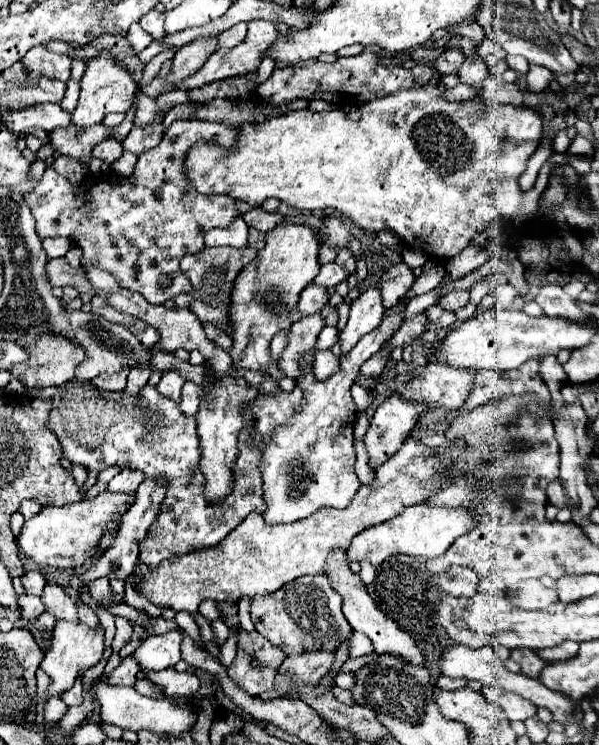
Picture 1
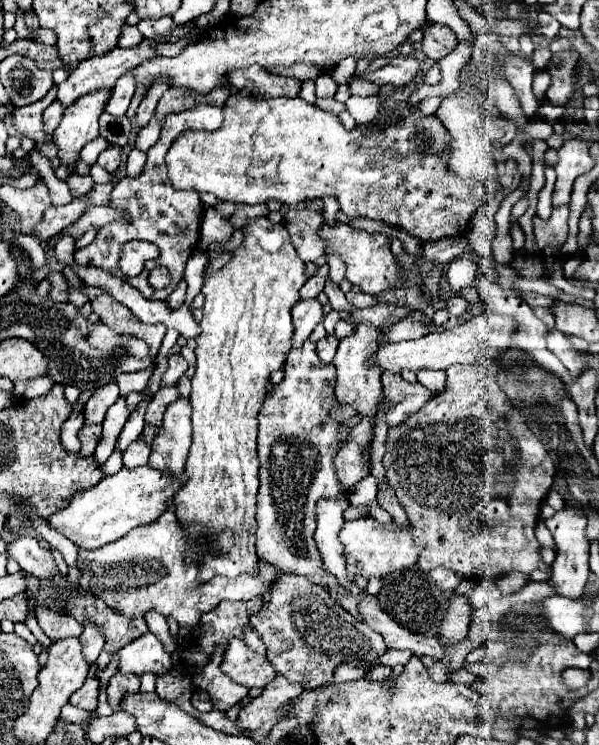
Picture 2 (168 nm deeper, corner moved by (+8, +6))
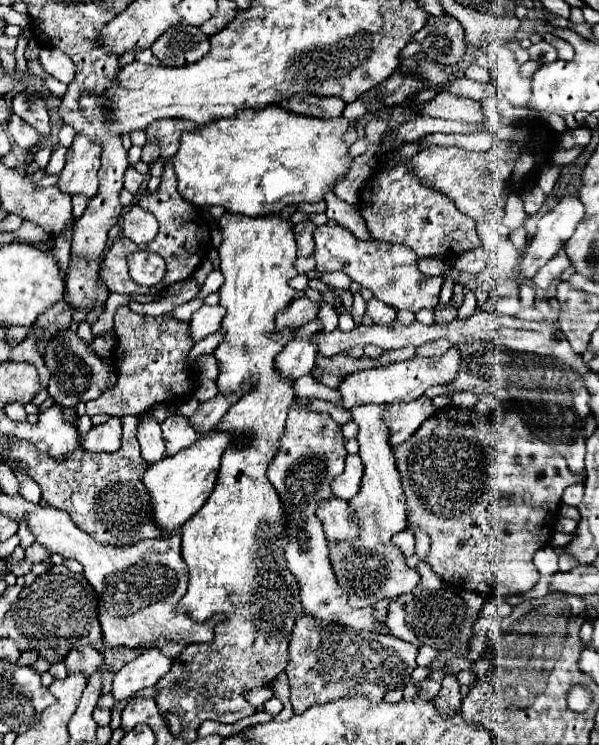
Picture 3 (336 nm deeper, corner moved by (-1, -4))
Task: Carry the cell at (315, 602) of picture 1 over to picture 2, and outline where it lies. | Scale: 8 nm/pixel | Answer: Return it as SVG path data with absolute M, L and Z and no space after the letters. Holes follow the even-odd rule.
M281 575L271 589L271 601L251 617L251 623L261 633L267 647L267 659L275 671L291 683L301 683L305 689L317 689L331 683L333 673L341 663L373 669L387 651L379 633L357 621L337 605L323 587L313 585L301 575Z

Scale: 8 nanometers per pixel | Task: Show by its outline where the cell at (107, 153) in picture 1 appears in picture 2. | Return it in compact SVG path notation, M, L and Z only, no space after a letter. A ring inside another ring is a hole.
M111 145L109 149L105 149L105 151L99 155L97 163L99 163L105 171L109 171L109 173L113 175L113 173L119 169L119 163L121 163L121 149Z

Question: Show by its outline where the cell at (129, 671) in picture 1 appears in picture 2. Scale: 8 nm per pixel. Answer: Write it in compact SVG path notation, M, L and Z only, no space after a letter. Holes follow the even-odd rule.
M115 673L109 681L109 687L107 687L107 695L109 695L109 705L113 711L121 711L121 701L125 699L125 695L129 693L137 693L139 691L139 677L133 677L131 673L127 675L121 675L121 673Z

